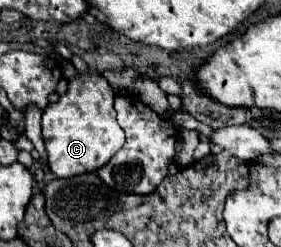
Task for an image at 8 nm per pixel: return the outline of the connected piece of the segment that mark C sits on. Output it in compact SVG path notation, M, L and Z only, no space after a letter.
M81 74L81 76L69 80L69 90L59 98L59 102L49 104L45 108L43 120L41 120L43 142L45 142L45 150L47 150L49 170L57 178L69 178L69 176L79 176L81 172L99 170L123 148L125 134L123 134L123 128L115 120L113 98L115 98L115 92L103 76L99 76L99 74Z

